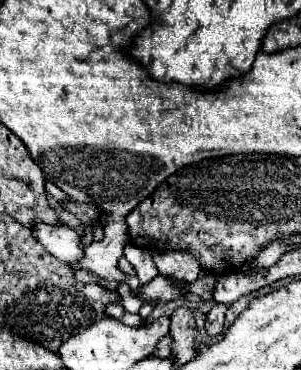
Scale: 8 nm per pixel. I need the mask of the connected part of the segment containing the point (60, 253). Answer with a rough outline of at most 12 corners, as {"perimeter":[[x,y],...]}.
{"perimeter":[[33,224],[37,242],[61,262],[83,258],[81,236],[65,224]]}

